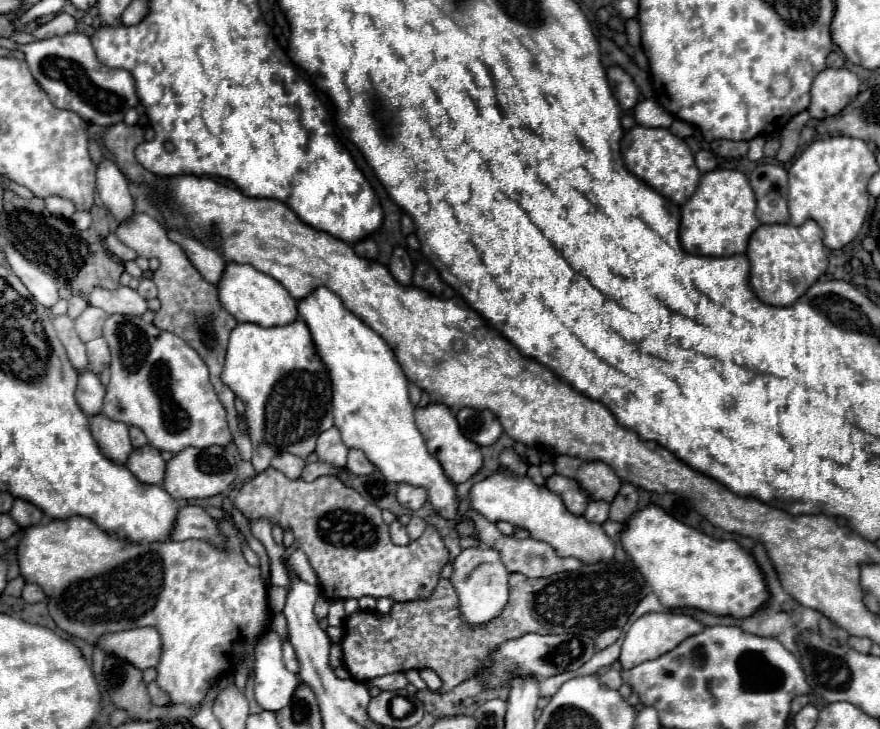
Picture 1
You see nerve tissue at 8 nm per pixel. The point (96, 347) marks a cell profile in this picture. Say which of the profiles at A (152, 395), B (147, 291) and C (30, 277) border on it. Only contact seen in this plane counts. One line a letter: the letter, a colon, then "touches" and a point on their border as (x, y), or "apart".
A: touches (106, 341)
B: apart
C: apart

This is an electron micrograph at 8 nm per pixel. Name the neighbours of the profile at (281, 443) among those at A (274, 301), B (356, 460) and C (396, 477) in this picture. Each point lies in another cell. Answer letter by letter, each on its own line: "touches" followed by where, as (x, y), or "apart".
A: touches (269, 325)
B: apart
C: touches (324, 365)

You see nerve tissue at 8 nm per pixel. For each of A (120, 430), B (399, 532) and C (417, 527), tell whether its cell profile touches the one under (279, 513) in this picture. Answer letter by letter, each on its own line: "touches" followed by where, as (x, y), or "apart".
A: apart
B: touches (393, 541)
C: touches (421, 535)

